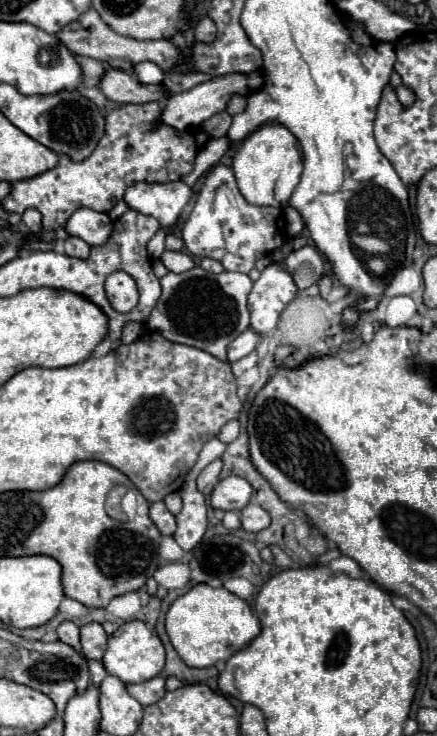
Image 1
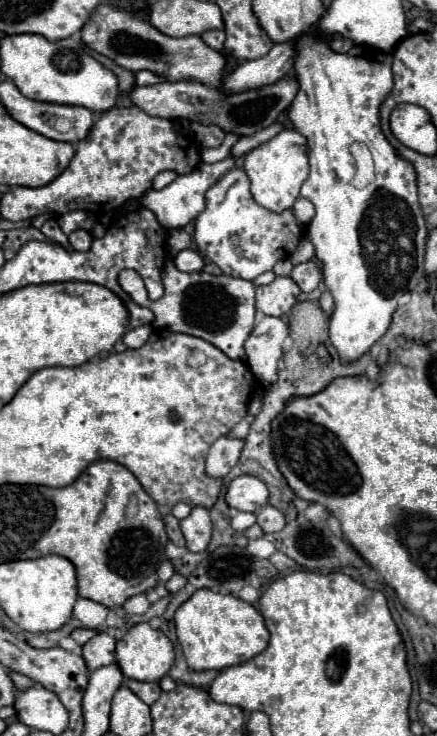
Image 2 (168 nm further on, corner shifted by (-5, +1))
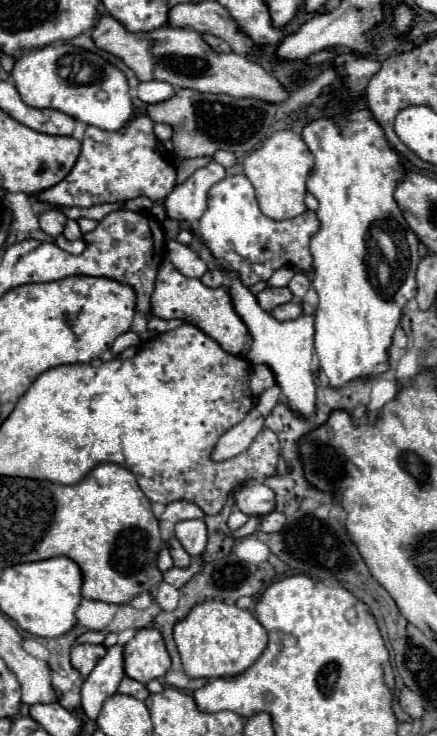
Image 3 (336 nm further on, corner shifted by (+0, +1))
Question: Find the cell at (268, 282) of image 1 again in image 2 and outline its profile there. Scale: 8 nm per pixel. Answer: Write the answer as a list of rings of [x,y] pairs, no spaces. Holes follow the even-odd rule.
[[[277,277],[273,283],[257,287],[257,309],[261,309],[265,315],[287,315],[297,303],[299,293],[301,289],[291,277]]]

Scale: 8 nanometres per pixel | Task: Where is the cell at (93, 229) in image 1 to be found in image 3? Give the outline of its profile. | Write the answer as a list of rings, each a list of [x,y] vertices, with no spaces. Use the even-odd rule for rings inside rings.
[[[50,209],[50,211],[42,213],[42,215],[38,217],[38,221],[40,221],[40,227],[42,227],[44,233],[56,237],[56,235],[60,235],[60,233],[64,231],[66,215],[60,213],[60,211],[56,211],[56,209]]]

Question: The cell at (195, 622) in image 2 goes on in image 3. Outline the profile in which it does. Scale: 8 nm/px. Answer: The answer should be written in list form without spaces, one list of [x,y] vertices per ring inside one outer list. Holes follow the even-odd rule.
[[[210,599],[194,605],[190,613],[174,625],[174,641],[180,651],[186,675],[214,679],[246,671],[246,667],[250,667],[266,649],[268,635],[248,609]]]

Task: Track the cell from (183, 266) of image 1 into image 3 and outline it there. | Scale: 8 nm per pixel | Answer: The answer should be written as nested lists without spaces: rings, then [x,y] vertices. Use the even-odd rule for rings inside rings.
[[[178,241],[166,243],[166,259],[172,261],[172,265],[186,277],[200,279],[206,273],[206,263],[188,247]]]

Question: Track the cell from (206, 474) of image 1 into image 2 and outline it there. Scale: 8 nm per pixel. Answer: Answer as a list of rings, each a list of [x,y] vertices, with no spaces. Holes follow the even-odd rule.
[[[229,435],[219,437],[207,455],[207,475],[209,477],[225,477],[239,461],[245,439],[233,439]]]

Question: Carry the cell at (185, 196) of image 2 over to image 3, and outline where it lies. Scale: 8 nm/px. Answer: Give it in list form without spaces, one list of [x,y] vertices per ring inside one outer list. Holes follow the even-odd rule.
[[[210,161],[206,167],[196,169],[192,177],[176,185],[164,199],[162,205],[166,209],[166,217],[188,223],[198,221],[206,211],[208,189],[224,177],[226,177],[226,169],[216,161]]]

